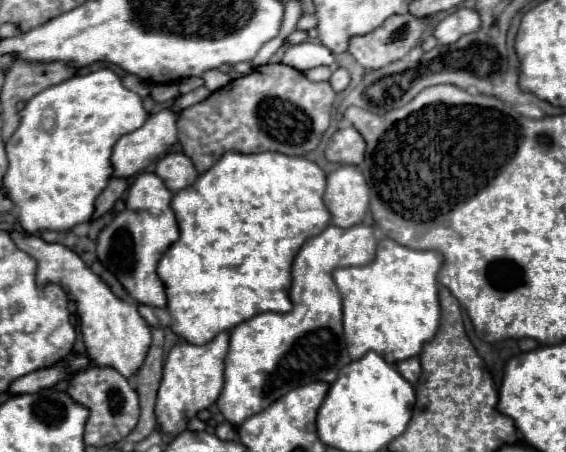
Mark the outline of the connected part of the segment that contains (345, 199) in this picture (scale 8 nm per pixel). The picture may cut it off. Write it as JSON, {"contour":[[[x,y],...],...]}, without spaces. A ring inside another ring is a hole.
{"contour":[[[342,164],[328,174],[324,204],[332,214],[332,224],[340,228],[360,224],[368,212],[368,202],[370,188],[358,166]]]}

